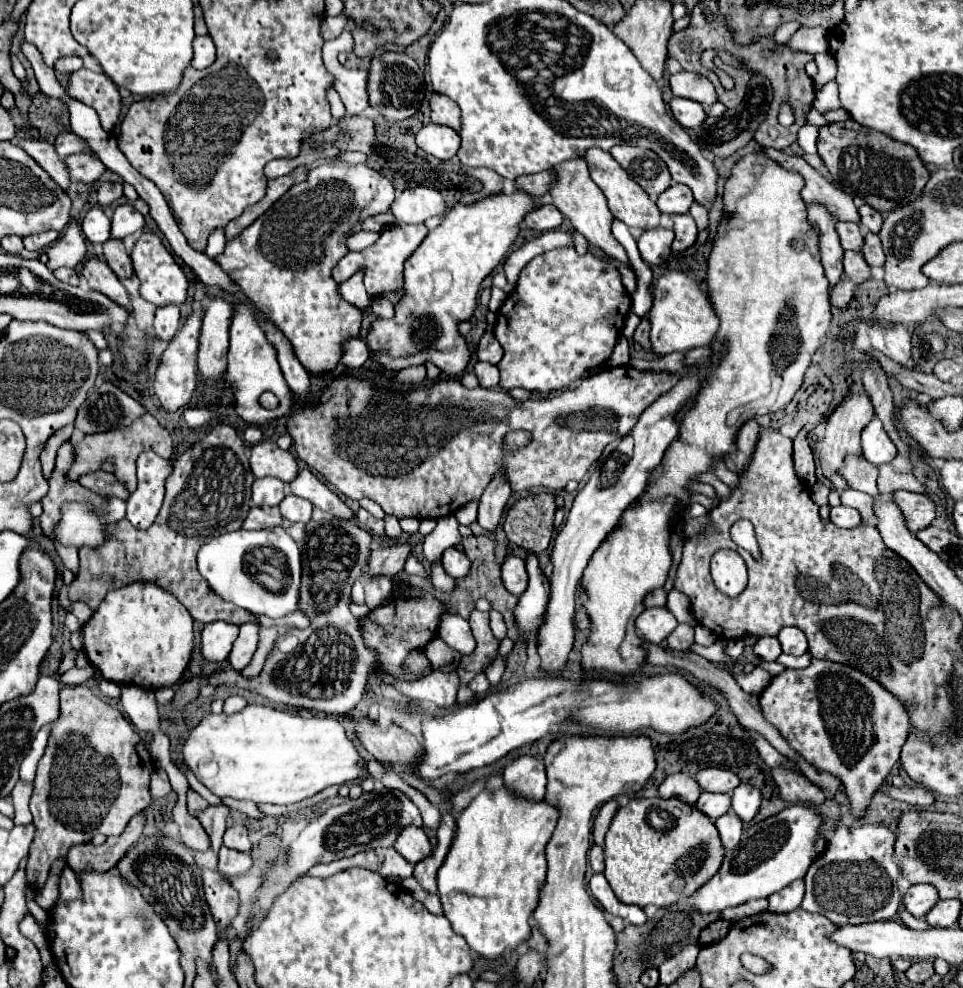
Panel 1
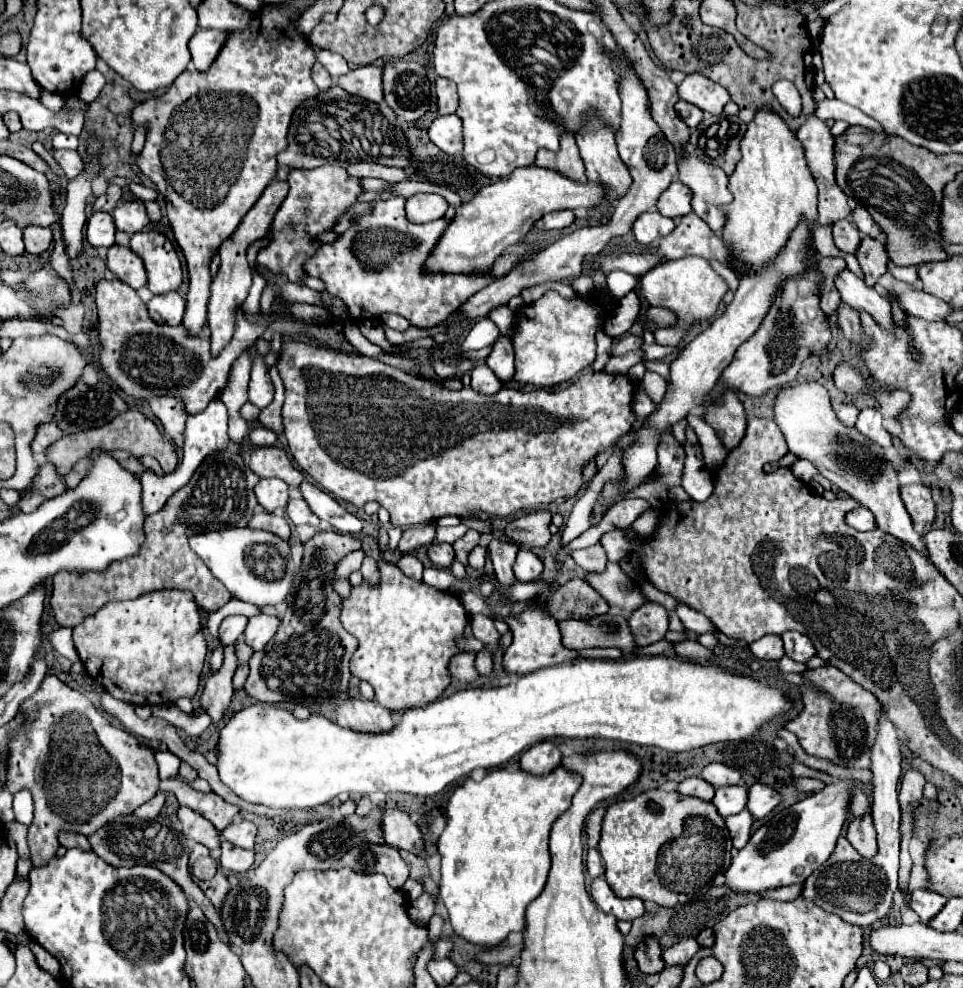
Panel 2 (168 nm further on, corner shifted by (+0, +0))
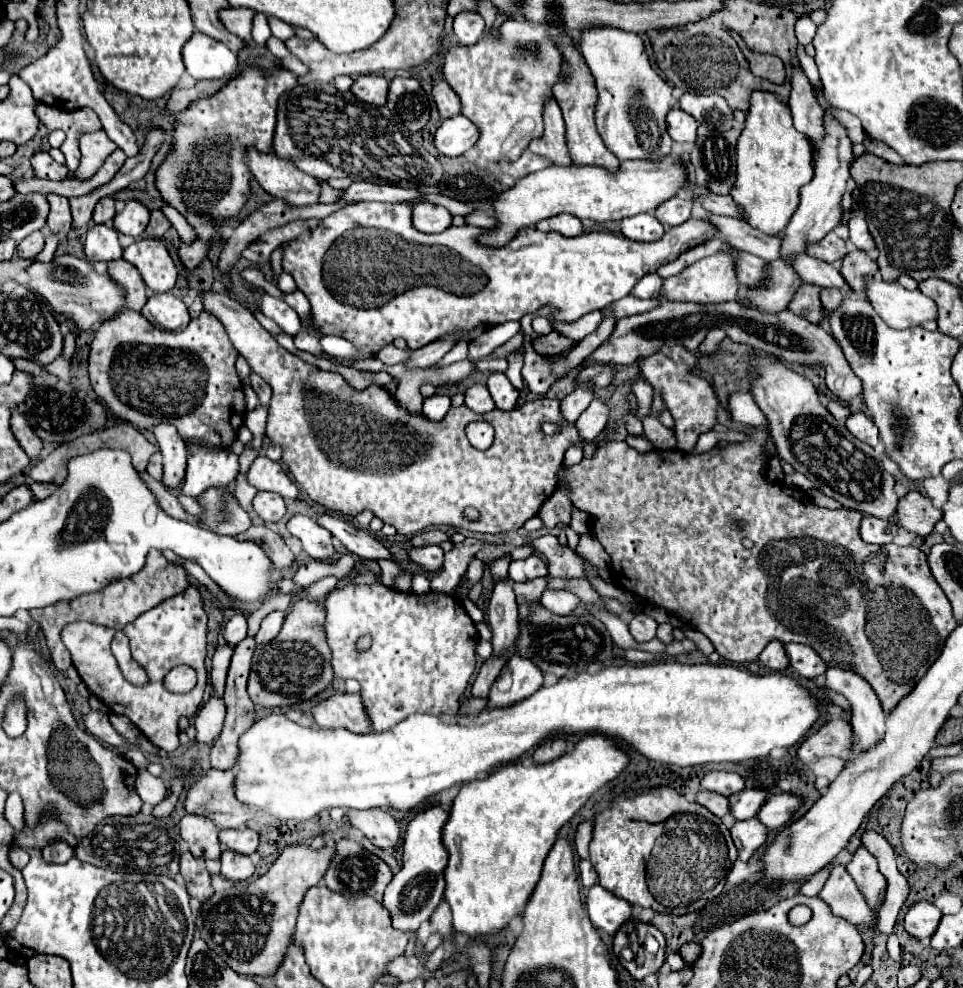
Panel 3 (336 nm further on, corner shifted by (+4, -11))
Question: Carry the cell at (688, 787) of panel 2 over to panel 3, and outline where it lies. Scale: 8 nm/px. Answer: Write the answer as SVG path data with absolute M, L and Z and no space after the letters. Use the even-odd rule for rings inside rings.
M699 790L697 796L695 796L695 802L705 806L709 812L713 812L719 818L729 814L729 802L721 794L715 794L715 792L709 792L709 790Z

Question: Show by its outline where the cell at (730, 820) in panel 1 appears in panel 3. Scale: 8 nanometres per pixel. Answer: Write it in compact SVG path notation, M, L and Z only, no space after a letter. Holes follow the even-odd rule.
M749 818L749 820L741 820L735 822L731 826L731 838L737 846L739 852L739 860L747 862L753 852L765 844L767 838L767 828L757 820L757 818Z

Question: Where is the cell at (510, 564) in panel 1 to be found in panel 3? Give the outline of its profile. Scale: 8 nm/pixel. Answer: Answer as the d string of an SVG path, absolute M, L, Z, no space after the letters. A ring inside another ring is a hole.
M529 556L525 560L513 560L509 564L509 578L513 582L527 582L539 576L547 576L547 566L539 556Z

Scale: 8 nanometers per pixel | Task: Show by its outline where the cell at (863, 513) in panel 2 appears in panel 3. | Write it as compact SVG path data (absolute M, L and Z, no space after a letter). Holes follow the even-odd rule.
M865 516L861 520L861 528L859 528L861 540L865 540L869 544L887 544L893 540L895 532L897 532L895 524L881 520L881 518L873 518L873 516Z

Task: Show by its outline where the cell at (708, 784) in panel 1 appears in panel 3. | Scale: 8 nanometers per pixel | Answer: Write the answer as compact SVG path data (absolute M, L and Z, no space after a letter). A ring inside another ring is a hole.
M709 772L701 780L701 786L705 790L713 790L721 796L729 796L729 794L743 790L743 778L733 772Z

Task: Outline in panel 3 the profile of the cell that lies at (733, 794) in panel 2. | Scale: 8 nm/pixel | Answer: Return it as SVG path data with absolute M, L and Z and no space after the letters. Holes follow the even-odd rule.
M741 790L733 796L729 796L729 814L739 822L739 820L747 820L753 818L757 814L757 810L761 808L761 804L765 802L767 794L763 790Z

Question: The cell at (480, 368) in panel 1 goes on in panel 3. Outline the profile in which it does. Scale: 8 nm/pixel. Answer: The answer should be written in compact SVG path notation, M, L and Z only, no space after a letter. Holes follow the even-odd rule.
M475 382L465 390L465 404L477 414L485 414L495 408L493 398L489 396L489 390L485 388L483 382Z

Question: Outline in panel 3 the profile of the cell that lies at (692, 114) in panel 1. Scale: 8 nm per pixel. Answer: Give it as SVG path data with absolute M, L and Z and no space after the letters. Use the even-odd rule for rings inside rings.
M673 108L669 114L667 114L667 130L671 134L671 138L675 142L695 142L695 132L697 132L697 120L693 116L689 116L687 112L679 110L679 108Z

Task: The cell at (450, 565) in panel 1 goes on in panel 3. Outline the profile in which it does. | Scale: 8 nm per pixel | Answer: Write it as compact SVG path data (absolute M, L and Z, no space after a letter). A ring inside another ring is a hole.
M425 546L425 548L409 548L409 556L425 572L439 572L443 568L445 552L441 550L441 546Z

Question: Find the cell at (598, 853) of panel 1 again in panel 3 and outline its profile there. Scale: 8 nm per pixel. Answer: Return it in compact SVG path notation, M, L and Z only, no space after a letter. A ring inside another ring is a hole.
M581 860L579 872L581 872L581 884L583 884L585 888L591 888L591 886L597 884L597 872L593 870L593 866L591 866L589 860Z

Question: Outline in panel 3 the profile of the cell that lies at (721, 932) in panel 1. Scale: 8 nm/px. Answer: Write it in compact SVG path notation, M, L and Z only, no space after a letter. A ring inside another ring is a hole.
M685 944L679 952L687 964L693 964L701 956L701 944Z

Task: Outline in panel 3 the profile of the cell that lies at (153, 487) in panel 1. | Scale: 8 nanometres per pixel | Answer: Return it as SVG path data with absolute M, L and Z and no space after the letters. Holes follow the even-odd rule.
M187 444L187 472L183 480L183 496L199 496L205 488L231 484L239 472L237 456L229 450Z

